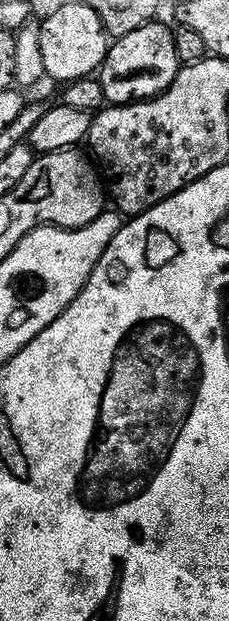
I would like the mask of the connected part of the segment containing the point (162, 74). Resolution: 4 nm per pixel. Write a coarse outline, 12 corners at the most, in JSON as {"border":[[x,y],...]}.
{"border":[[153,18],[109,43],[108,104],[149,100],[182,67]]}

